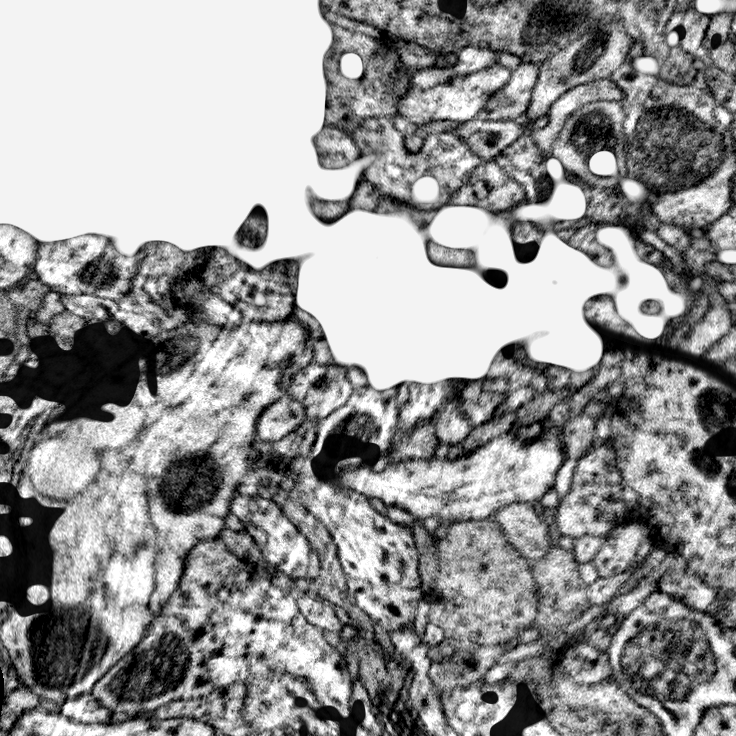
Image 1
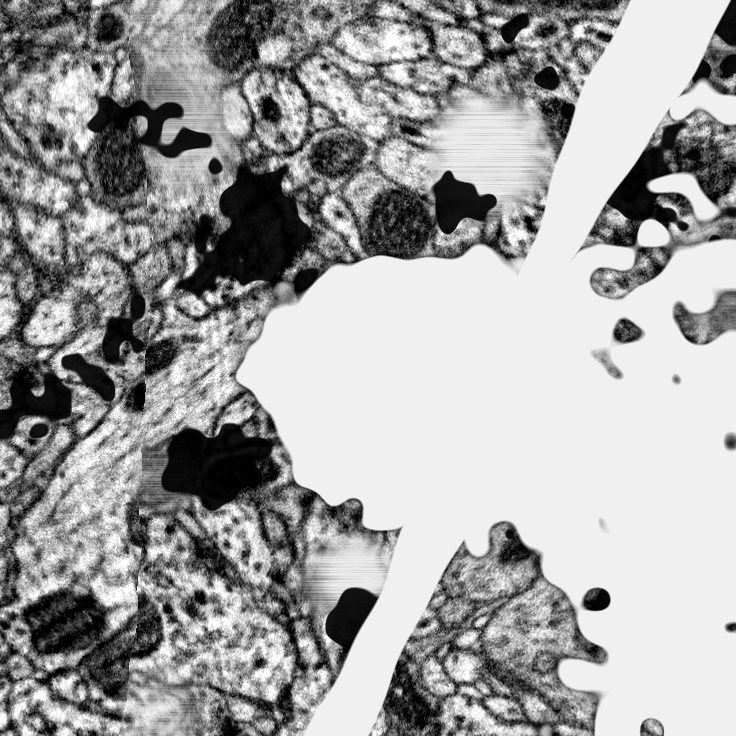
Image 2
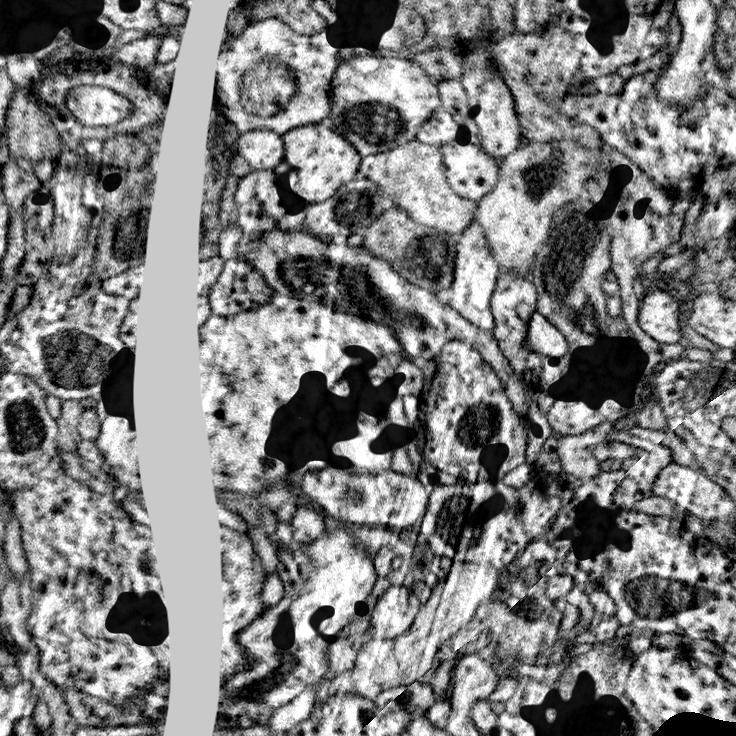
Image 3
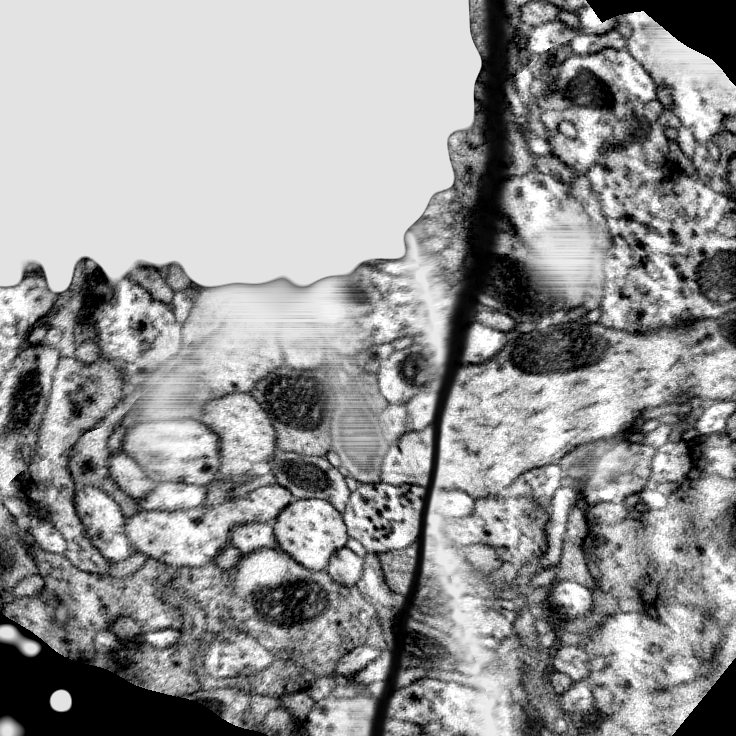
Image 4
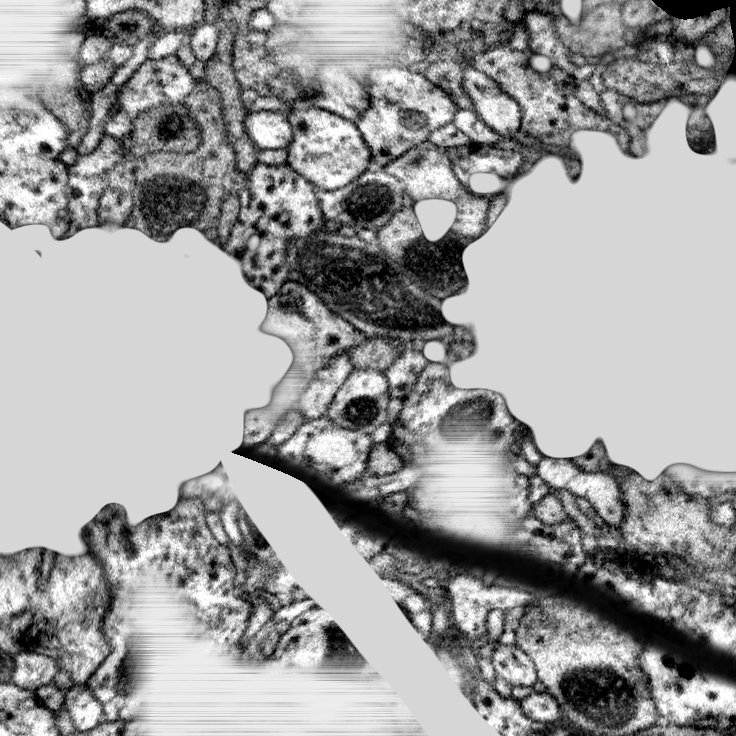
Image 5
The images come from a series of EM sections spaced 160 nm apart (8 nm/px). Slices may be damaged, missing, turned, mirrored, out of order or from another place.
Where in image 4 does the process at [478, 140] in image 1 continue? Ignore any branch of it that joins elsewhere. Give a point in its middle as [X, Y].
[167, 495]

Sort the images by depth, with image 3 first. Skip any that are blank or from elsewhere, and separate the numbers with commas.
3, 5, 4, 2, 1

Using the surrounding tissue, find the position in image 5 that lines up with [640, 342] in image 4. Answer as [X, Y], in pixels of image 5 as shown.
[158, 528]

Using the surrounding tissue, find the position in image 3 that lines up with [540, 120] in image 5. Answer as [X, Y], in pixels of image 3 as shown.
[541, 120]

